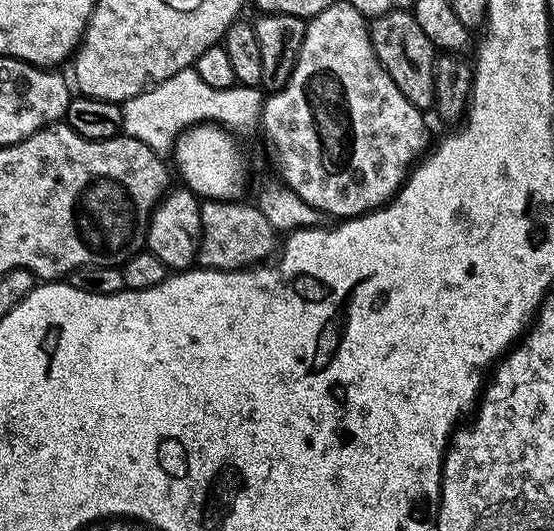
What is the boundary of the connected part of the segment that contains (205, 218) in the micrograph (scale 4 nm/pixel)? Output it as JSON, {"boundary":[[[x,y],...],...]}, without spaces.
{"boundary":[[[207,200],[200,205],[203,237],[199,240],[198,265],[212,270],[232,269],[231,254],[239,264],[255,264],[277,246],[277,231],[265,220],[258,205],[244,200]]]}

